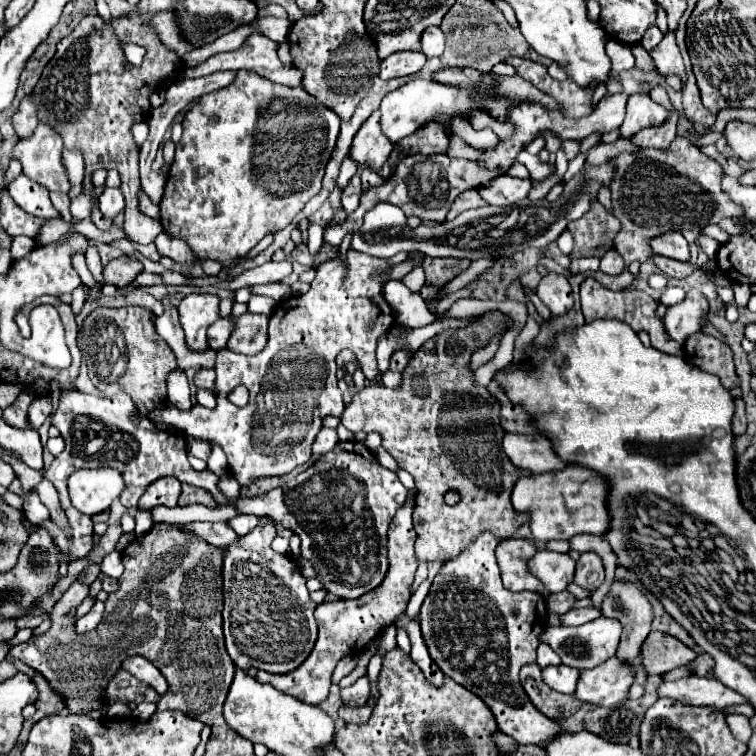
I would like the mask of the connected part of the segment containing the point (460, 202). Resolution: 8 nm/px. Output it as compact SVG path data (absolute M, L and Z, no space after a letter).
M466 190L466 192L462 192L456 200L454 200L454 204L452 204L452 208L450 208L450 214L448 214L448 220L452 220L452 218L456 218L460 212L464 212L464 210L470 210L470 208L480 208L480 206L484 206L486 202L482 200L482 196L478 196L478 190Z

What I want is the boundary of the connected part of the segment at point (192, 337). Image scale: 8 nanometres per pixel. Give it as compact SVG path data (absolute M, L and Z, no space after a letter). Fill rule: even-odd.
M188 294L182 298L178 306L180 314L180 324L186 332L186 344L192 350L206 350L208 340L206 340L206 330L210 324L214 324L220 314L218 314L218 304L220 296L218 294Z

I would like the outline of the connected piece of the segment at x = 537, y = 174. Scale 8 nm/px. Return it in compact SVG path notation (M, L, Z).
M522 150L516 157L516 161L524 164L530 173L530 177L533 180L541 181L555 173L554 166L541 162L538 156L528 153L526 150Z

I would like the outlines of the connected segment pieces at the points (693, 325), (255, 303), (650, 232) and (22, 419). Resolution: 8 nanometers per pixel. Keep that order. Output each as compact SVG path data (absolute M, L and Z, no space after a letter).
M691 289L681 303L667 308L664 315L666 332L670 334L672 340L676 340L678 344L684 344L690 334L694 334L694 332L698 332L702 328L702 318L706 318L706 314L708 314L708 300L698 290Z
M252 295L247 303L249 312L266 315L271 315L277 306L278 304L275 300L261 295Z
M676 136L672 144L664 150L658 148L642 148L636 154L622 152L614 158L616 174L614 180L610 180L612 190L612 206L614 216L622 222L622 228L618 236L614 238L614 248L624 258L624 272L618 276L610 276L604 272L584 272L584 274L572 274L568 280L572 284L574 292L574 308L562 316L552 316L550 320L540 324L538 342L548 344L556 332L564 332L568 328L576 328L584 324L580 300L578 300L578 288L584 278L592 276L608 290L622 290L632 284L634 276L628 272L628 266L632 262L646 262L652 256L652 248L648 246L648 240L672 230L702 230L708 224L716 224L722 218L734 218L742 216L742 208L734 204L720 188L722 168L718 162L708 158L700 148L692 146L686 136Z
M24 390L14 404L10 404L8 408L4 408L4 420L16 428L28 428L28 422L26 422L26 412L28 412L28 406L30 402L34 400L34 392L32 390Z

